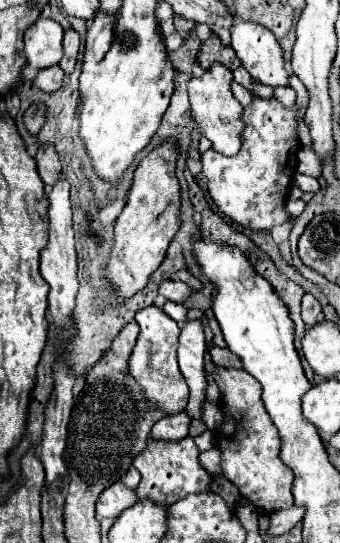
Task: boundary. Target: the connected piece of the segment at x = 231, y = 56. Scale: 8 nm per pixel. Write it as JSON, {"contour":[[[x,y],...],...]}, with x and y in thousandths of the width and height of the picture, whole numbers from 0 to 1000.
{"contour":[[[621,64],[585,94],[585,116],[597,127],[621,123],[626,116],[656,116],[674,127],[697,127],[709,120],[703,105],[691,101],[691,94],[679,87],[656,87],[656,79],[644,76],[638,64]]]}

